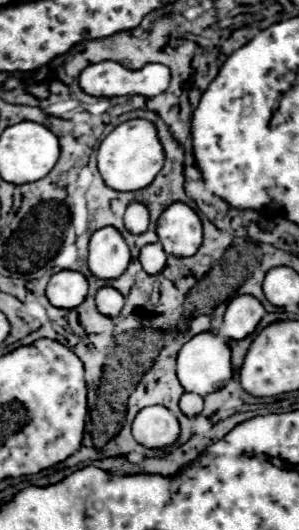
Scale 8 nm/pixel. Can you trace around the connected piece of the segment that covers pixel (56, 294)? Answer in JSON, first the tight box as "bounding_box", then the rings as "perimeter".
{"bounding_box":[47,270,87,308],"perimeter":[[[61,270],[47,284],[47,298],[57,308],[77,308],[87,296],[87,278],[75,270]]]}

